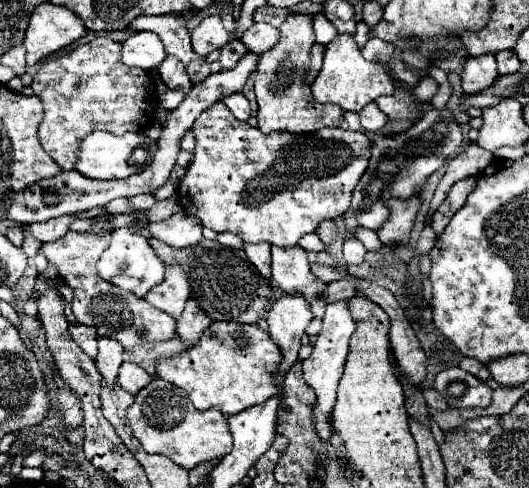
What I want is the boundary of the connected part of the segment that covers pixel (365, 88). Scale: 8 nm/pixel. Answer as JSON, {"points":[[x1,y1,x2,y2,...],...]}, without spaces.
{"points":[[338,34,330,44,326,44,322,70,312,84,314,100,332,102,338,104,342,110,360,112,368,102,392,92,394,92,394,84,390,80,390,74,382,64,368,62,362,56,362,50,356,46,354,34]]}

